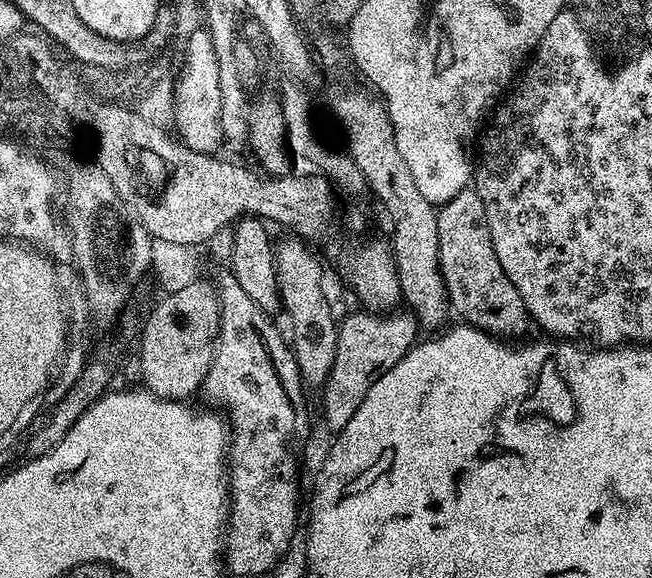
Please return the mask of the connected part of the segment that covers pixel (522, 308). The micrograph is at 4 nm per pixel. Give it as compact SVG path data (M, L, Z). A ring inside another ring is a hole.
M475 187L464 188L450 202L439 205L436 213L438 218L438 262L444 285L448 291L448 302L453 313L460 315L463 323L489 332L493 338L512 338L515 332L523 330L530 324L526 306L522 302L522 294L506 278L506 270L502 270L502 262L498 262L498 254L494 254L494 242L490 238L490 226L486 222L486 206L482 206L482 198L476 193Z

